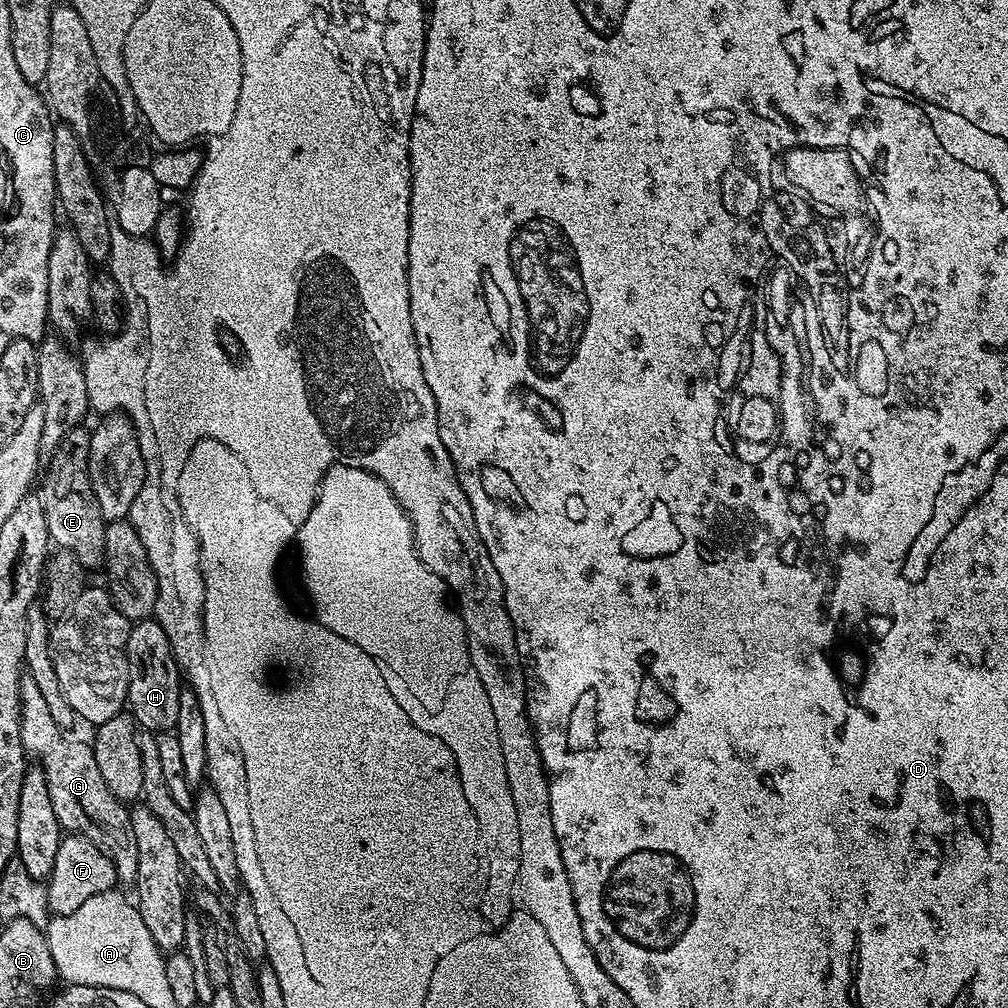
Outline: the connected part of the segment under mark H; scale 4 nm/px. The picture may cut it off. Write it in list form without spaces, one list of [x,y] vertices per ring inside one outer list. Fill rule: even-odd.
[[[155,618],[135,621],[128,630],[126,651],[129,670],[127,711],[141,729],[148,729],[155,734],[173,731],[178,722],[182,673],[166,638],[166,630],[162,630]]]

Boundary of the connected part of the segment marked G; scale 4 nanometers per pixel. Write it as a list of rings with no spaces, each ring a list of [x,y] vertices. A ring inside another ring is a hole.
[[[31,678],[20,681],[20,729],[25,753],[37,756],[44,772],[54,814],[65,833],[85,836],[112,859],[117,881],[135,881],[138,874],[138,842],[134,842],[134,826],[129,809],[106,786],[98,762],[94,762],[91,743],[79,744],[54,722],[50,706],[38,694]]]

